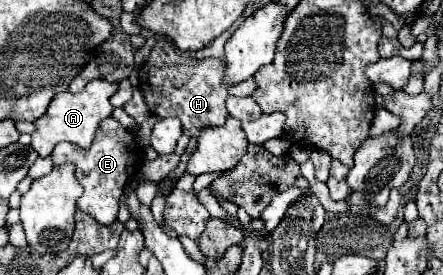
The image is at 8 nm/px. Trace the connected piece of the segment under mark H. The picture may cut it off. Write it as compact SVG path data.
M161 40L149 60L139 70L139 76L143 76L143 96L149 106L149 110L155 116L167 118L179 118L183 124L183 132L189 136L199 136L203 126L223 126L227 120L227 108L225 100L233 94L237 96L251 96L255 92L255 78L241 82L239 86L223 86L223 70L225 60L207 58L207 60L189 60L181 58L179 64L169 64L169 52L173 52L173 44L167 40Z

